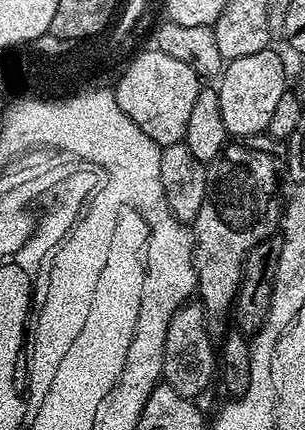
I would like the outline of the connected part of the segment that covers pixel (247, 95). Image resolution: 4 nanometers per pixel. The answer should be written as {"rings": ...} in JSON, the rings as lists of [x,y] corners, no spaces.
{"rings":[[[268,47],[259,54],[247,54],[247,58],[235,58],[224,65],[219,76],[221,84],[218,83],[216,89],[219,94],[219,111],[223,114],[223,126],[230,137],[253,138],[249,136],[257,136],[260,132],[264,133],[275,114],[275,106],[287,91],[285,64],[281,61],[280,54],[273,51],[272,47]]]}

